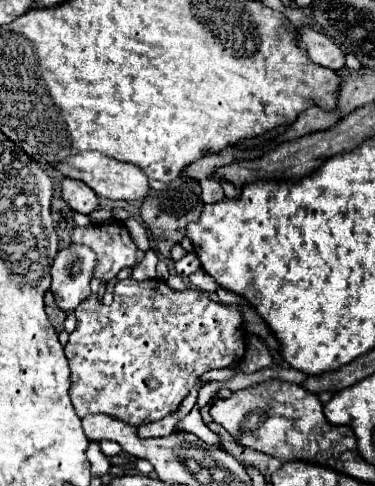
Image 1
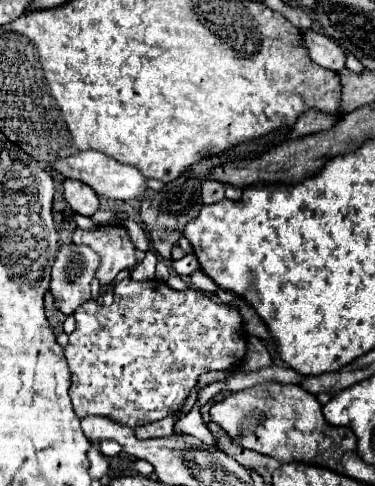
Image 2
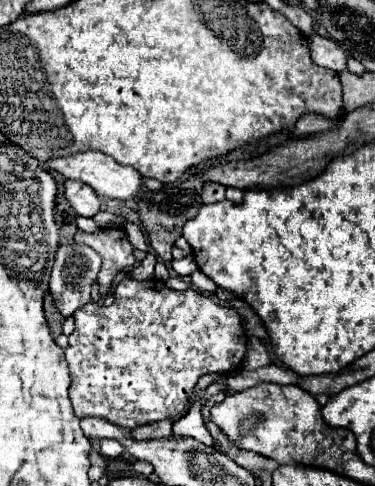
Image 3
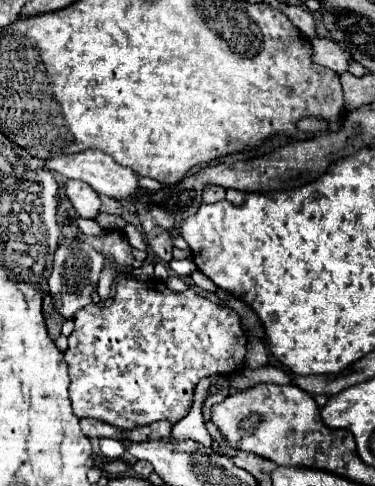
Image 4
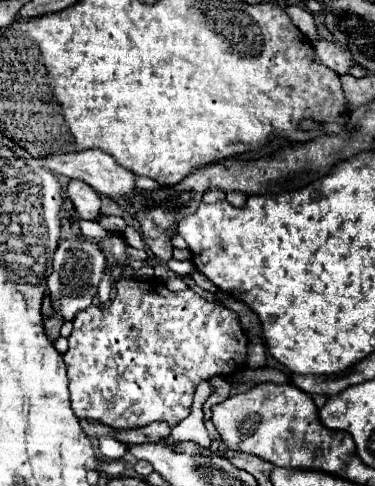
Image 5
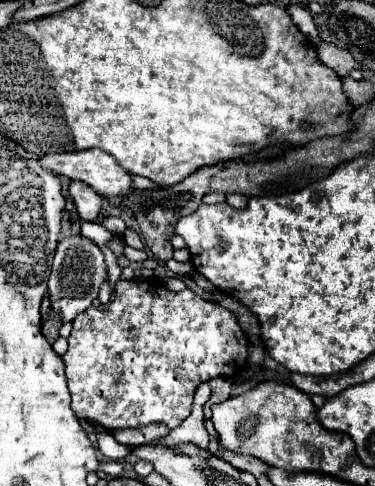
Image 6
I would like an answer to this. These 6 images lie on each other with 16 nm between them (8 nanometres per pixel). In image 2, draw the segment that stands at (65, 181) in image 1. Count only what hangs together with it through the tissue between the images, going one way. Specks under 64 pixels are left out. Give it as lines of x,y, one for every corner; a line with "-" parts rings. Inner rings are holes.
62,180
62,194
64,194
64,200
78,214
92,216
98,210
96,192
92,192
92,188
88,188
86,184
80,184
78,180

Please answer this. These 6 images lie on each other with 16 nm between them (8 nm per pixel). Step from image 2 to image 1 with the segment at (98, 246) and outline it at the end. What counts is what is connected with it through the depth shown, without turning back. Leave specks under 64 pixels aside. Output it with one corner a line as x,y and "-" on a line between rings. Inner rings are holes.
112,221
92,226
74,226
72,244
88,246
98,262
94,268
94,276
98,280
112,280
124,266
136,264
136,250
130,232
126,226

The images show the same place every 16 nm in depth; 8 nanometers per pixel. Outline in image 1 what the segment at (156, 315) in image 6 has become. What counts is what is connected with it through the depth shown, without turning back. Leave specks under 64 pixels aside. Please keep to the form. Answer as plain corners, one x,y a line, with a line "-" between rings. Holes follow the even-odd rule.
126,278
126,280
120,280
116,286
114,286
114,300
112,304
104,304
102,298
98,294
90,294
84,302
80,302
80,306
76,308
76,330
70,334
70,340
66,344
66,358
70,362
70,370
72,370
72,376
70,376
70,398
72,398
72,404
74,404
74,410
80,418
84,418
86,414
96,414
96,412
102,412
102,414
110,414
110,416
116,416
132,426
140,426
140,424
148,424
148,422
156,422
156,420
162,420
164,416
168,416
170,412
174,412
178,408
178,404
184,400
184,396
194,388
194,384
198,382
198,378
212,370
212,368
226,368
226,366
236,366
242,356
244,356
244,336
242,336
242,314
236,306
226,306
226,304
220,304
220,302
214,302
210,300
206,294
202,294
200,290
196,288
186,288
186,290
170,290
168,284
164,280
144,280
144,282
138,282
134,278

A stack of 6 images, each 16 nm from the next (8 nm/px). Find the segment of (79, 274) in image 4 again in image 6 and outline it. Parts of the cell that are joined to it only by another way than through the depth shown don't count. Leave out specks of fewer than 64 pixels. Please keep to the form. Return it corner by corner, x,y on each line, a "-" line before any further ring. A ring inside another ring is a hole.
74,236
74,238
66,238
58,244
56,254
54,254
52,274
48,278
48,296
52,302
52,310
56,314
60,314
62,322
72,322
76,318
76,314
84,312
92,304
104,276
106,276
104,254
92,240
88,240
84,236

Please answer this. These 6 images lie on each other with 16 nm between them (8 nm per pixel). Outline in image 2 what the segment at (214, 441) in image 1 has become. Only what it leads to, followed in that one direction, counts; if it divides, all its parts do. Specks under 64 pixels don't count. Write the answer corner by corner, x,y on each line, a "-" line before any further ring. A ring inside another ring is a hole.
198,404
174,426
174,432
176,434
192,434
192,436
196,436
198,440
202,440
208,446
216,444
214,434
208,430
208,426
204,424
204,420
200,416
200,406

